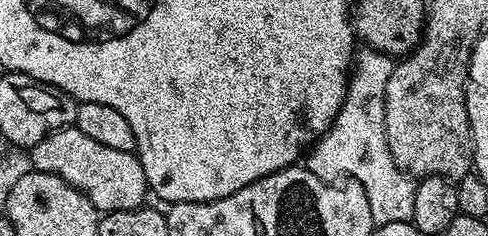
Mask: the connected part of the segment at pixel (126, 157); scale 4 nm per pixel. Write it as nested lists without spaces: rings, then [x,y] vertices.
[[[76,127],[61,128],[36,142],[28,149],[29,167],[36,172],[47,172],[64,178],[68,186],[80,190],[99,214],[141,208],[147,203],[148,189],[144,178],[144,166],[140,166],[134,152],[111,150],[100,142],[80,134]]]

